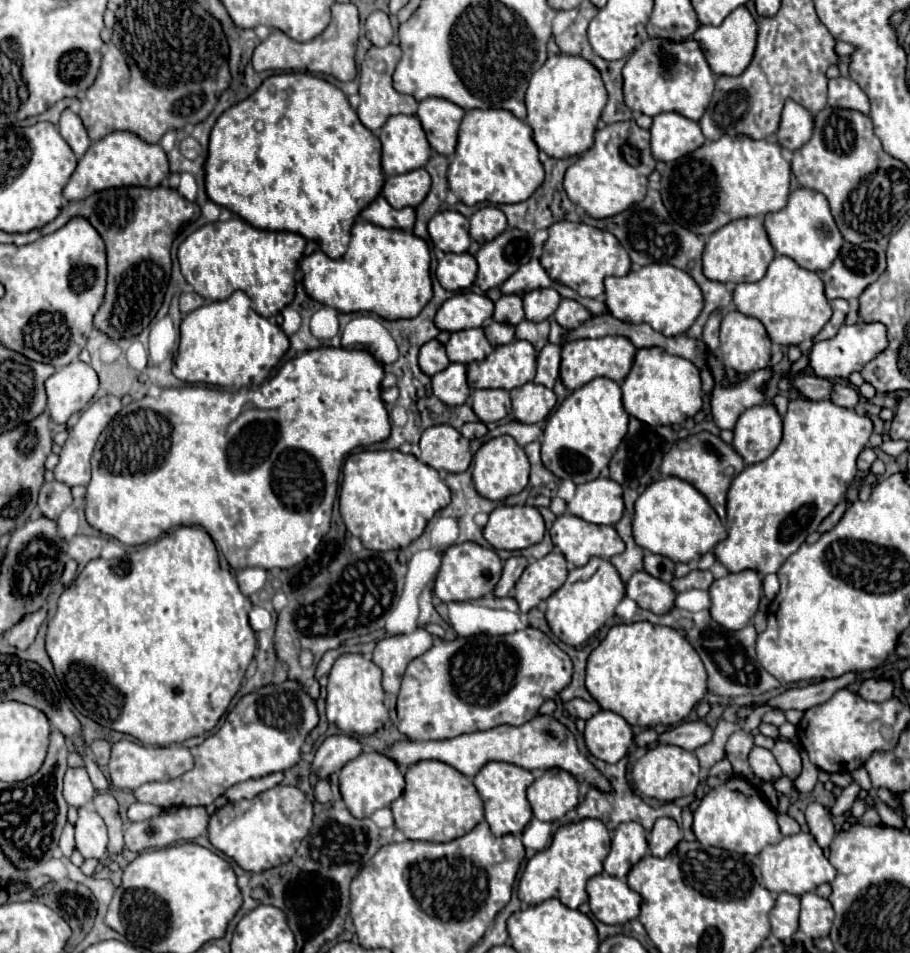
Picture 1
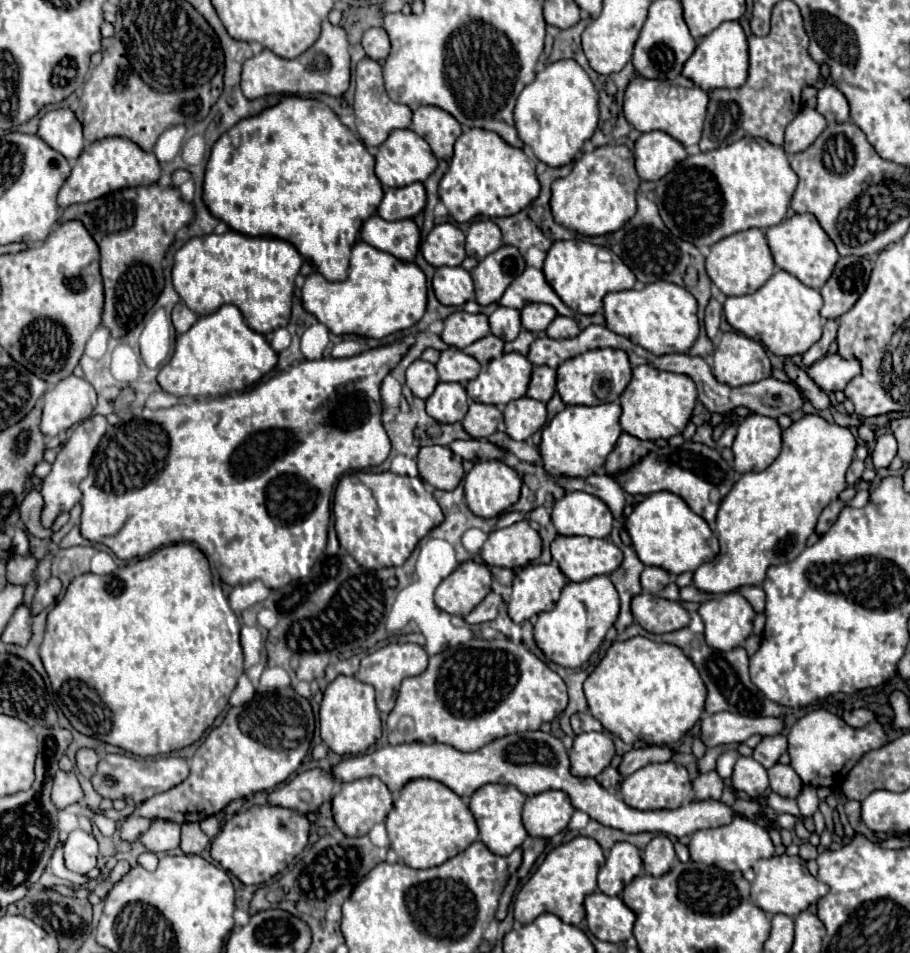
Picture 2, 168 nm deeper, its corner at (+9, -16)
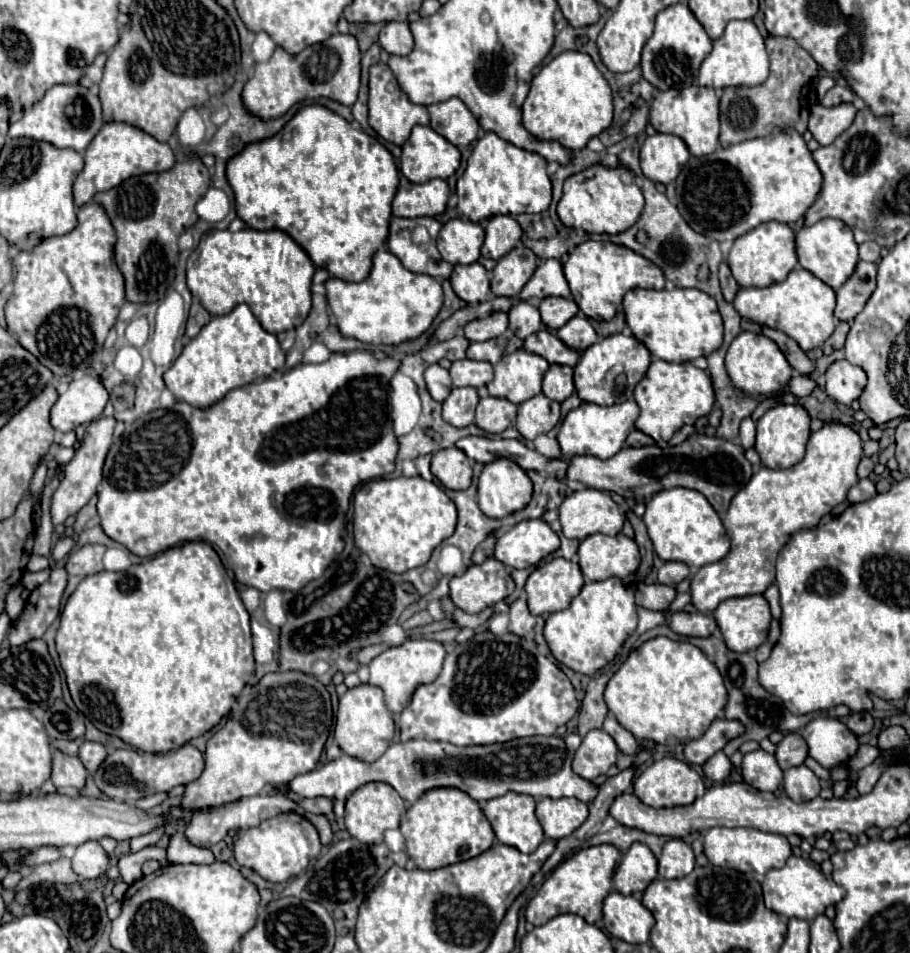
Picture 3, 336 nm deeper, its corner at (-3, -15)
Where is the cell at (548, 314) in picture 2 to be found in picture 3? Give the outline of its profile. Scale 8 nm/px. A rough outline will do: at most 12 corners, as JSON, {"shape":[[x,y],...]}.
{"shape":[[544,297],[542,323],[560,329],[578,313],[564,297]]}

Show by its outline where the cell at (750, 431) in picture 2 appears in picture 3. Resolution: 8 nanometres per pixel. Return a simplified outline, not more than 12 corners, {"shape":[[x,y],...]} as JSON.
{"shape":[[776,405],[758,419],[756,451],[770,469],[804,457],[810,415]]}

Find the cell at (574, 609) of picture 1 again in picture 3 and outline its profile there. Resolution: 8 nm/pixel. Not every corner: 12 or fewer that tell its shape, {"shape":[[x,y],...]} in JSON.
{"shape":[[590,581],[546,619],[558,663],[606,667],[636,631],[634,585]]}

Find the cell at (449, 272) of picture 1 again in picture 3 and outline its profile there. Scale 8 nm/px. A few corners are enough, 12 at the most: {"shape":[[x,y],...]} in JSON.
{"shape":[[480,263],[456,265],[450,279],[466,303],[492,299],[488,271]]}

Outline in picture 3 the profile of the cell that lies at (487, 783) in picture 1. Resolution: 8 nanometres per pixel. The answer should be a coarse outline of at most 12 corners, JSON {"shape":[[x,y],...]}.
{"shape":[[506,793],[484,805],[496,839],[536,851],[544,831],[530,795]]}

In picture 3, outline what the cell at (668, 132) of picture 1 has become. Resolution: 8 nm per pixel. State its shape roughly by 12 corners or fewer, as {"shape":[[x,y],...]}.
{"shape":[[654,133],[640,147],[642,173],[672,183],[690,151],[676,135]]}

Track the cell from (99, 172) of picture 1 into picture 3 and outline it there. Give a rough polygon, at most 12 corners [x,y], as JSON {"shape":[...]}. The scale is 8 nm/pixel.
{"shape":[[108,121],[88,145],[74,203],[144,171],[168,171],[168,143]]}

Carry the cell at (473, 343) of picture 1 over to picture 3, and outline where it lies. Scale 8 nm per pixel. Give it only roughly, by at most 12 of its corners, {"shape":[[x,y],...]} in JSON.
{"shape":[[474,359],[454,361],[454,387],[484,387],[492,381],[492,365]]}

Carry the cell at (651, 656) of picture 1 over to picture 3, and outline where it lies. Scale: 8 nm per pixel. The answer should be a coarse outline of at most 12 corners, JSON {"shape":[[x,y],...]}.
{"shape":[[654,637],[606,685],[638,741],[704,735],[728,693],[696,645]]}

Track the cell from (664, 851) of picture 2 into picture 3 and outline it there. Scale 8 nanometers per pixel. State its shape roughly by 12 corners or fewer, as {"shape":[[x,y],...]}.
{"shape":[[670,839],[658,859],[658,877],[680,879],[694,869],[692,847]]}

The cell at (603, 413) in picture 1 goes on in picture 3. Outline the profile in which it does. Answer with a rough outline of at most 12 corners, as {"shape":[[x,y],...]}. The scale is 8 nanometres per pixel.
{"shape":[[582,403],[560,425],[564,455],[608,459],[640,409]]}

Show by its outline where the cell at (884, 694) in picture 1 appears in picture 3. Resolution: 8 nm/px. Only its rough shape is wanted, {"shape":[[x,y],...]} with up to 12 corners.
{"shape":[[852,713],[846,727],[854,735],[870,733],[874,717],[870,713]]}

